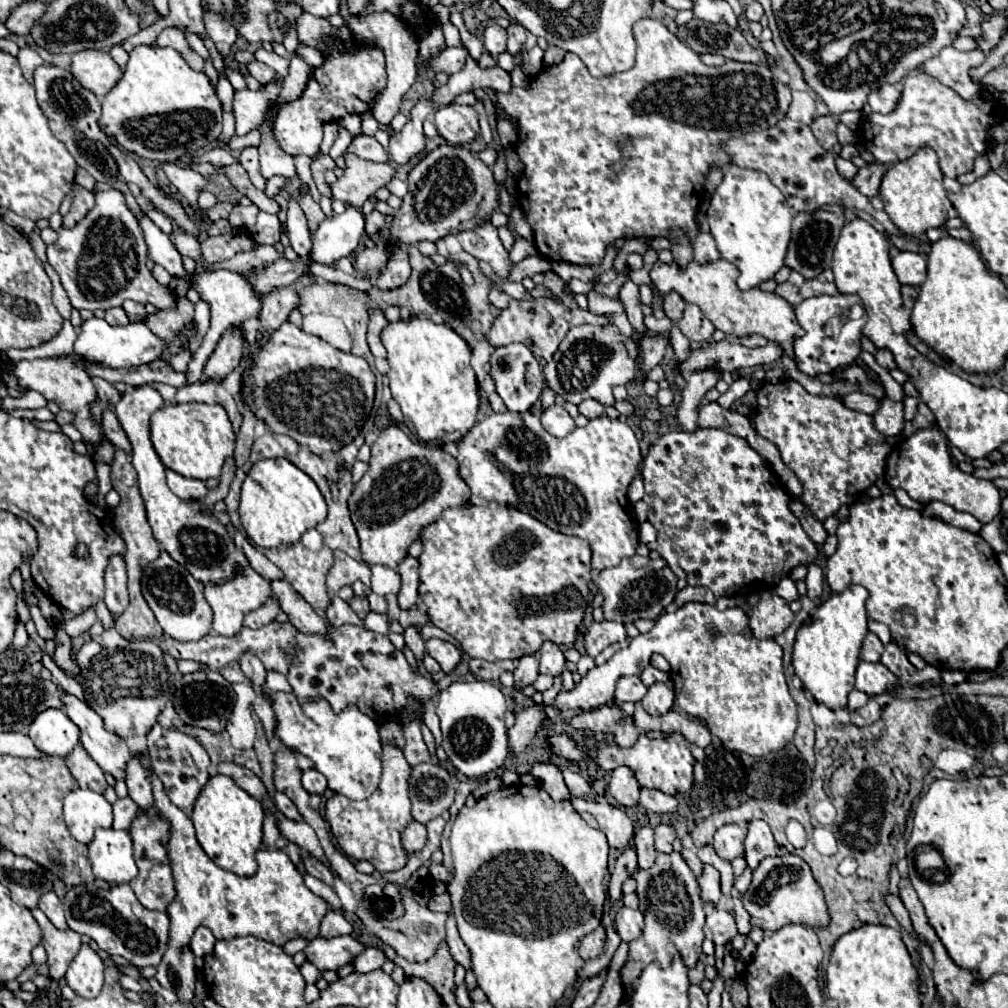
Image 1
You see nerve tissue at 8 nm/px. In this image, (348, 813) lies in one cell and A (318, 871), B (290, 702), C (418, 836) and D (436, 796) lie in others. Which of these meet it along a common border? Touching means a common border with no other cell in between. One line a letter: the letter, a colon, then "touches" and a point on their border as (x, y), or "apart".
A: apart
B: touches (375, 788)
C: touches (402, 839)
D: touches (408, 794)

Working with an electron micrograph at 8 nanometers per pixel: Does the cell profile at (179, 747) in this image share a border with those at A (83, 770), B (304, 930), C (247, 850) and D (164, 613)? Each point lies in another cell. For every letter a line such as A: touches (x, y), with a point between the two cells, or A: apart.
A: apart
B: touches (162, 783)
C: touches (201, 789)
D: apart

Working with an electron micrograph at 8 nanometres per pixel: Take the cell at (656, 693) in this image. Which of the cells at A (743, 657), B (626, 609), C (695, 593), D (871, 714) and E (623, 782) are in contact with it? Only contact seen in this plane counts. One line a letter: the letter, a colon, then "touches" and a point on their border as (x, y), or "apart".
A: touches (673, 689)
B: apart
C: apart
D: apart
E: apart

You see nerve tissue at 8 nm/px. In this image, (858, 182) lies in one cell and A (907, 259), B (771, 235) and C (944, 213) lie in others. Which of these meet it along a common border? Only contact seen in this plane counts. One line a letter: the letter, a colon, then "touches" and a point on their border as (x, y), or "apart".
A: apart
B: apart
C: touches (881, 180)

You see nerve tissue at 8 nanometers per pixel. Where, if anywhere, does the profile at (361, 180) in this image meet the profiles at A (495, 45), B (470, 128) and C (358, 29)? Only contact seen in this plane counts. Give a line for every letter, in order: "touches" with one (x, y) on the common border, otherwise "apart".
A: apart
B: apart
C: apart

